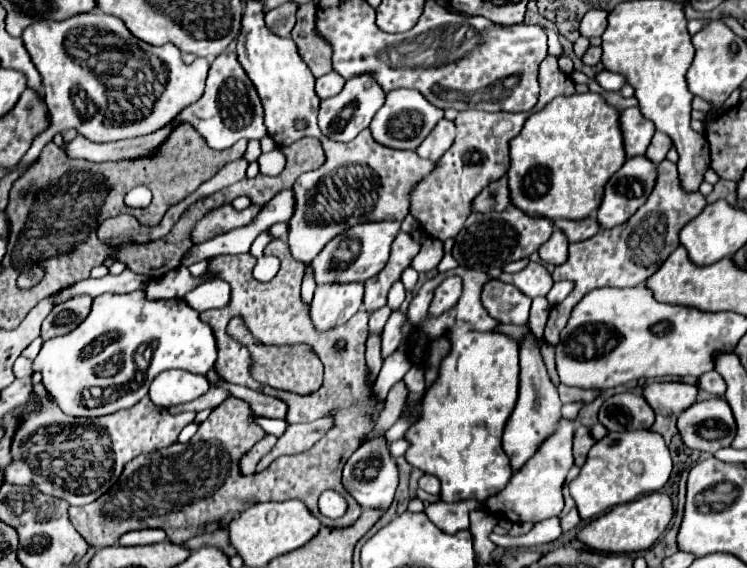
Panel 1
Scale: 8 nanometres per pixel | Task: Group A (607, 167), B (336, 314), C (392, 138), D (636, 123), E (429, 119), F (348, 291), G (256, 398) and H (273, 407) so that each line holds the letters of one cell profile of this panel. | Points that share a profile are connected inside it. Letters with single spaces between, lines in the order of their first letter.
A
B F
C E
D
G H

